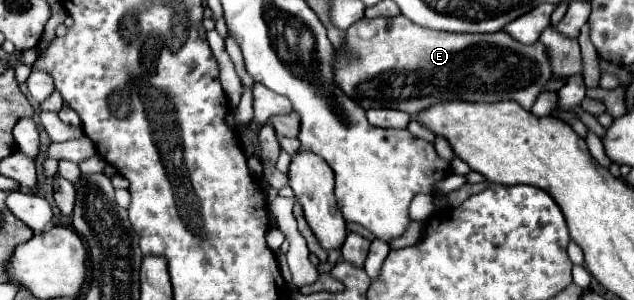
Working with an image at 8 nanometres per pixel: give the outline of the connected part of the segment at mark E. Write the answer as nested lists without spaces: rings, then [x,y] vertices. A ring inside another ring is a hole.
[[[377,17],[361,19],[347,29],[347,49],[355,53],[353,59],[347,53],[337,55],[335,81],[343,91],[355,99],[363,109],[391,107],[417,115],[423,109],[441,101],[471,101],[471,103],[497,103],[503,99],[517,101],[523,109],[531,109],[535,97],[541,93],[543,85],[551,79],[549,57],[545,47],[537,41],[535,45],[521,45],[511,39],[505,31],[491,35],[469,35],[469,33],[443,33],[435,29],[425,29],[411,23],[407,17]]]

